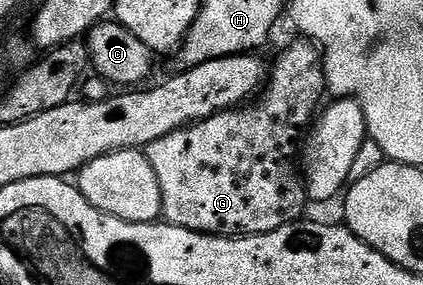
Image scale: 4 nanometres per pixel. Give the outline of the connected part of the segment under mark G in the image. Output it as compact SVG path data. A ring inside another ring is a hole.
M297 38L297 41L290 48L285 48L278 54L277 61L271 64L271 71L268 73L259 95L252 102L246 103L240 108L230 108L228 112L215 114L211 118L201 120L188 128L175 130L171 134L148 144L147 155L151 162L151 170L155 170L155 178L159 178L161 211L164 219L168 223L192 232L204 232L207 236L258 236L300 221L302 219L301 211L304 210L305 204L307 205L307 197L303 172L299 167L299 149L302 147L303 137L306 135L307 129L314 123L315 113L318 111L317 103L320 102L321 95L324 97L326 92L325 65L321 62L320 48L308 38Z

